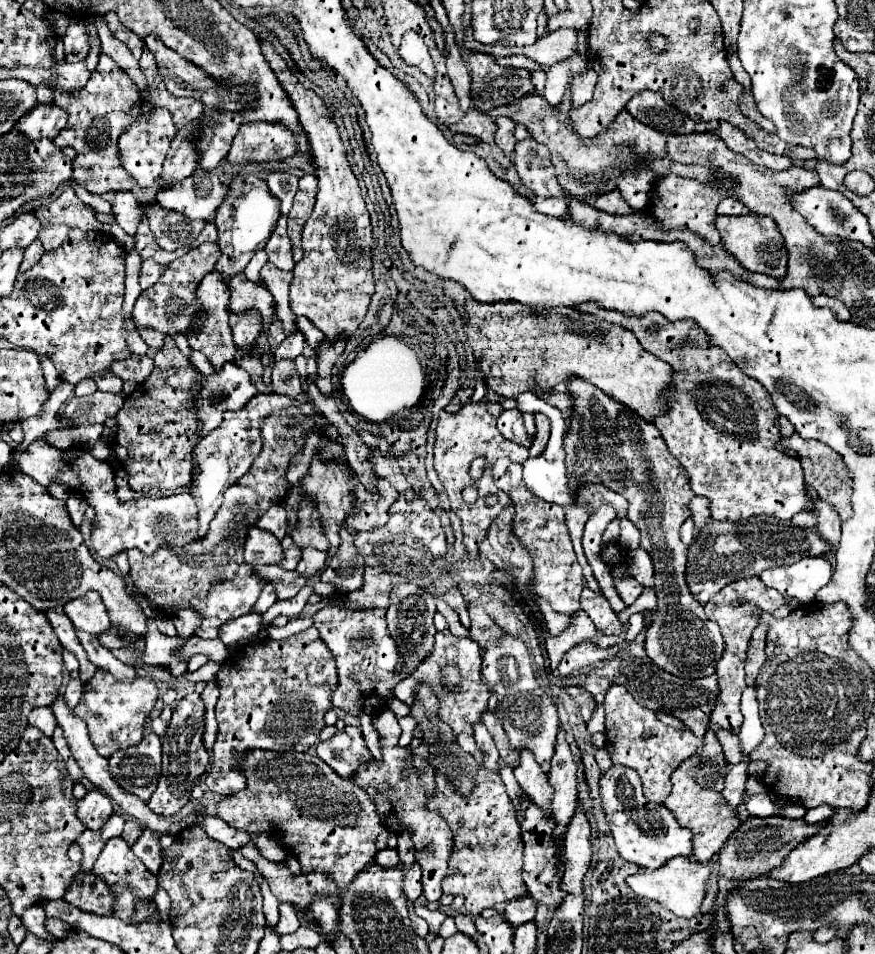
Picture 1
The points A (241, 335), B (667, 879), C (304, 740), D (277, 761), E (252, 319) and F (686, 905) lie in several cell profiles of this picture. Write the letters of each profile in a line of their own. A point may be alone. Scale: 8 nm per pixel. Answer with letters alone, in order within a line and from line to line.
A E
B F
C
D

